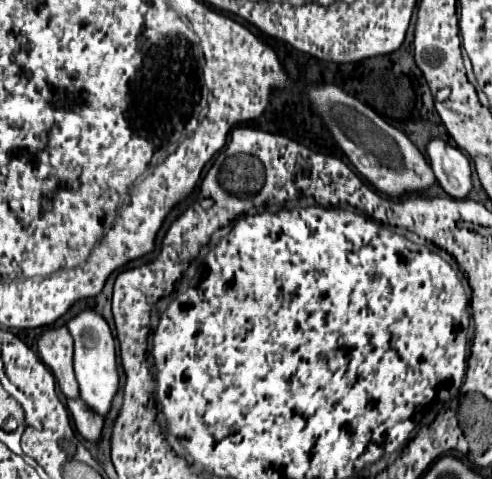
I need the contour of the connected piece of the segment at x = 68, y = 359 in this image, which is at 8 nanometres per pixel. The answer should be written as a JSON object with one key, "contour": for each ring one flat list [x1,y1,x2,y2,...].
{"contour":[[66,327,46,331,38,341,38,353,44,365,52,371,60,391,68,399,80,397,78,383,72,367,72,337]]}

